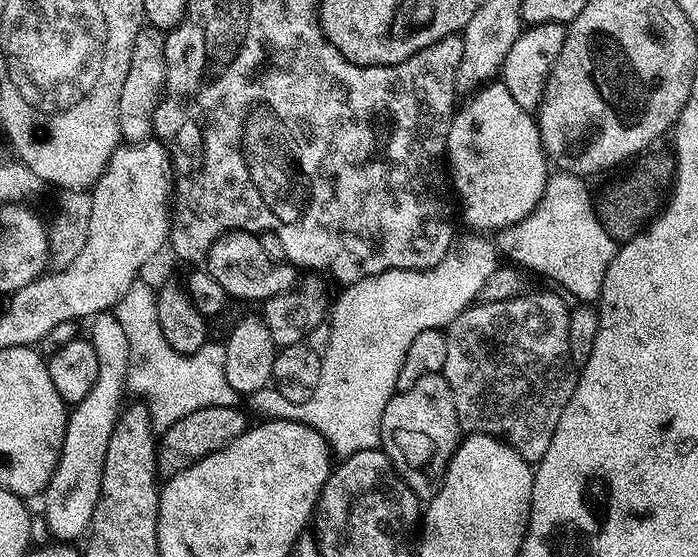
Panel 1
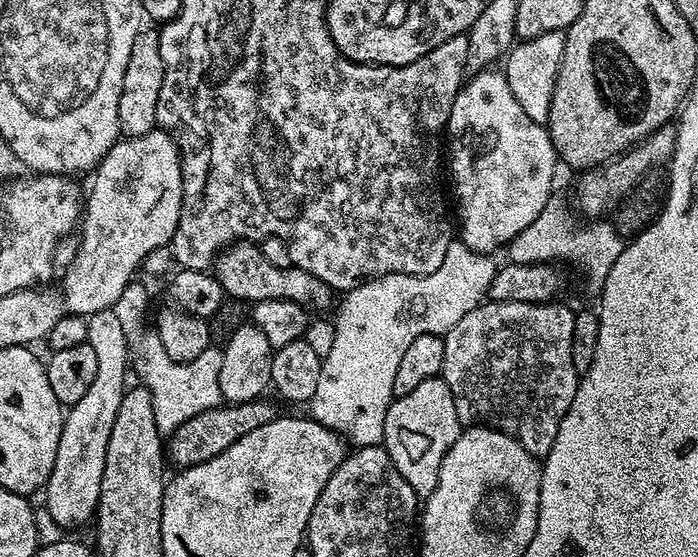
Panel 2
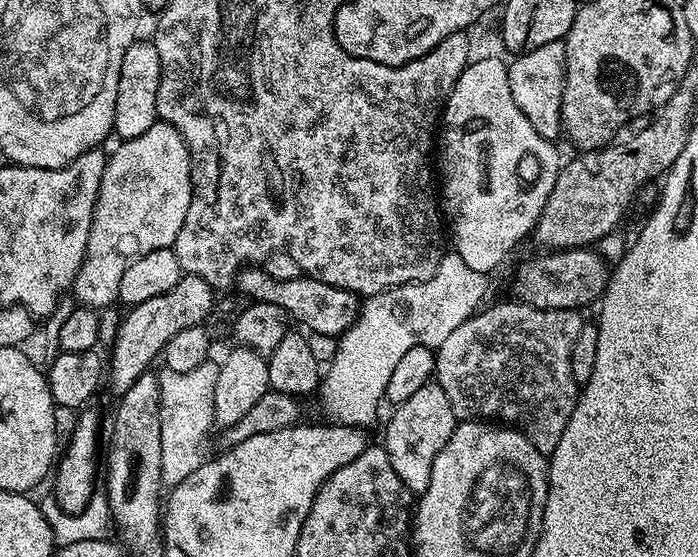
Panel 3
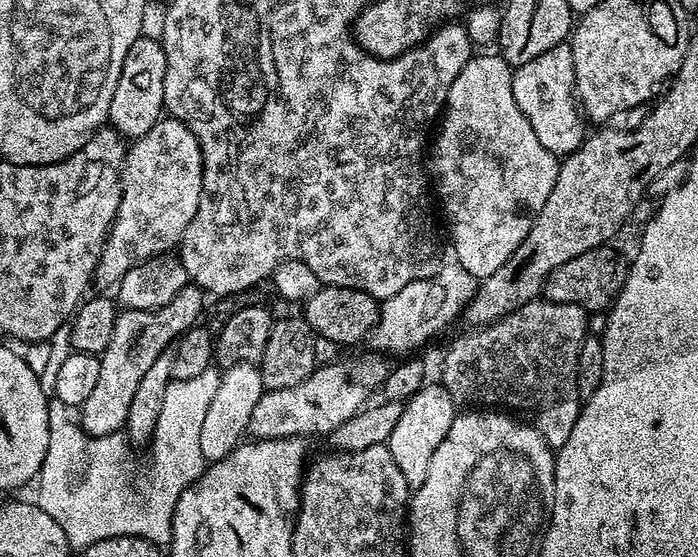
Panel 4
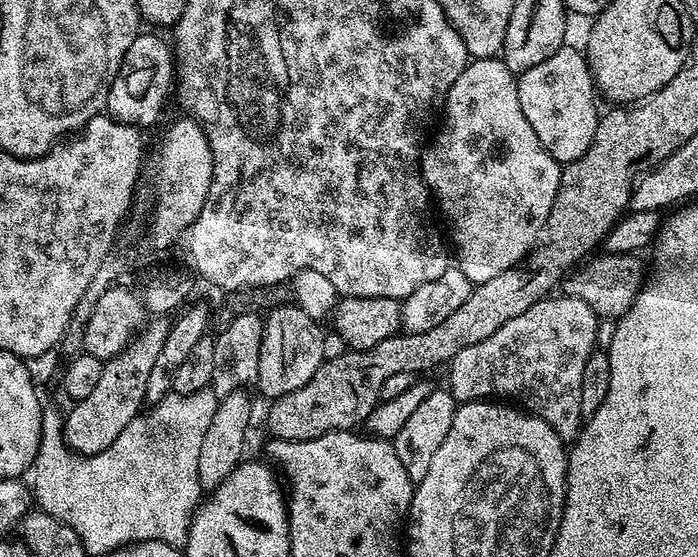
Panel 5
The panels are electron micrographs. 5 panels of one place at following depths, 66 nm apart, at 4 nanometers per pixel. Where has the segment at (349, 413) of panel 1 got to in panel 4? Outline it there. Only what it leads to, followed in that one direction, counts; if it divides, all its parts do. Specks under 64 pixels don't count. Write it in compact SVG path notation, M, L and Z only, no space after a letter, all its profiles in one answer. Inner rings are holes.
M455 262L445 263L439 272L434 273L425 280L415 280L410 282L410 286L402 286L398 294L394 294L390 299L383 301L380 306L380 317L375 328L372 329L370 344L373 344L375 351L380 354L388 352L406 352L402 354L412 354L415 348L423 346L427 340L432 340L452 319L459 317L463 313L464 307L472 301L472 295L476 293L478 287L477 277L474 277L464 269L461 264Z

